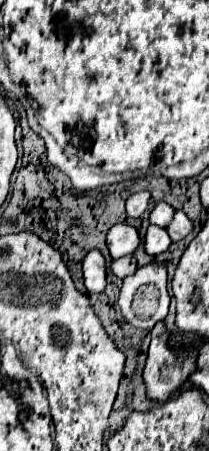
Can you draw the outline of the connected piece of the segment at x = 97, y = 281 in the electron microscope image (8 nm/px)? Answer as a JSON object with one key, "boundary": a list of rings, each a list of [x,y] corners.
{"boundary":[[[91,250],[83,260],[83,278],[89,292],[103,292],[107,286],[107,264],[99,250]]]}

